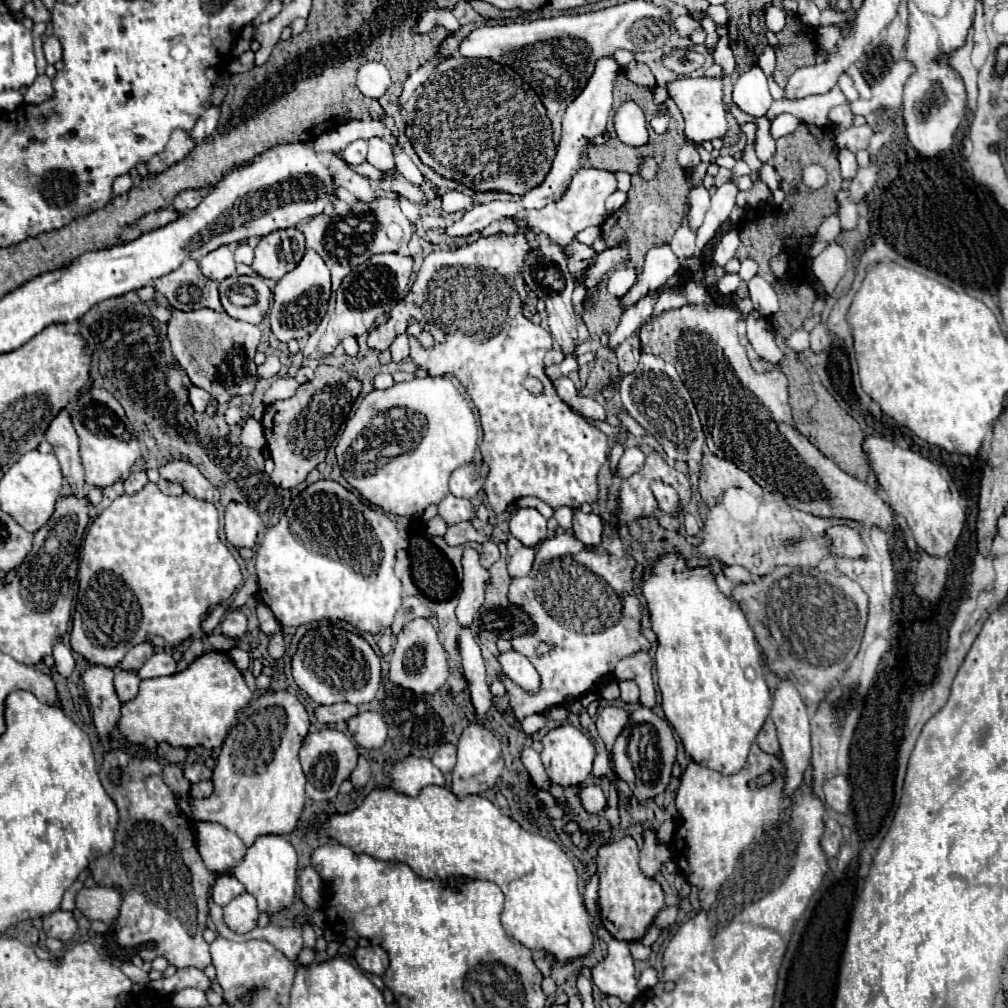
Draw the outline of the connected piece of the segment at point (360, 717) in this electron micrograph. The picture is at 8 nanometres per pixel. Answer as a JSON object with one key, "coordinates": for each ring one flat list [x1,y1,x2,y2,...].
{"coordinates":[[362,712,352,716,348,722,348,732,362,748,382,748,386,740,386,724,378,712]]}

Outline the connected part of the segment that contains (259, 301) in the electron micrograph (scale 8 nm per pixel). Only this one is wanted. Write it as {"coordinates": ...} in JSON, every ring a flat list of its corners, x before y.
{"coordinates":[[232,274,220,282,220,300,228,316,260,324,268,312,272,292,262,276]]}

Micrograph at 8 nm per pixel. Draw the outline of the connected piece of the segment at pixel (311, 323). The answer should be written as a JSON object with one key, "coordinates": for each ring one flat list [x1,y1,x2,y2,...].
{"coordinates":[[306,250,302,262,290,274,280,278,276,284,274,304,270,308,272,334,280,342,288,342,292,338,300,340,304,336,310,336,318,326,318,322,322,320,322,316,326,314,328,298,330,298,330,270,322,262,322,258,314,254,314,250]]}

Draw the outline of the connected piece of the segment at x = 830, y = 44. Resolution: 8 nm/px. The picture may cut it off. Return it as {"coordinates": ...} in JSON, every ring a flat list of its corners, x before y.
{"coordinates":[[838,24,826,26,826,28,818,28,818,46,822,50,826,50,826,52,832,52,840,38,842,38,842,32,840,32]]}

